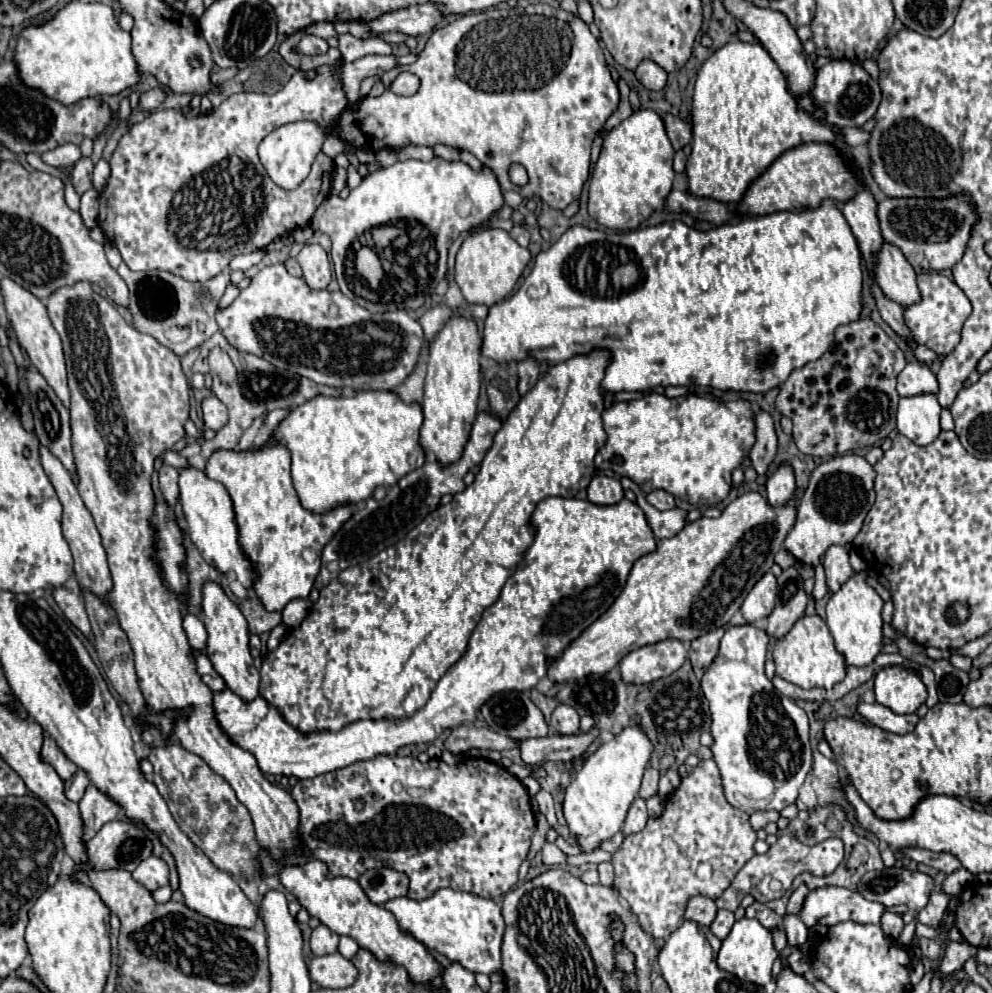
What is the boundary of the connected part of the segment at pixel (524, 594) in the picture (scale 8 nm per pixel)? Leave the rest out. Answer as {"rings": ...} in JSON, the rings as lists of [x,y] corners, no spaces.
{"rings":[[[546,498],[536,506],[532,524],[538,530],[532,546],[504,584],[500,598],[482,614],[466,654],[444,674],[426,706],[412,718],[358,720],[340,732],[300,734],[260,696],[246,704],[224,688],[212,692],[212,708],[218,726],[236,746],[256,758],[264,774],[298,776],[304,780],[378,754],[394,754],[406,744],[432,742],[446,728],[472,724],[480,704],[494,692],[524,692],[534,688],[538,680],[546,676],[546,658],[560,656],[574,638],[610,608],[622,592],[632,564],[640,556],[656,550],[656,538],[642,508],[628,498],[612,506],[598,506],[578,498]]]}

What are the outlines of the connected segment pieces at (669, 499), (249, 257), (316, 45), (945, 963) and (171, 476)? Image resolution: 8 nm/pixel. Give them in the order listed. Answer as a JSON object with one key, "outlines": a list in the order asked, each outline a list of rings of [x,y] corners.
{"outlines":[[[[654,490],[654,492],[646,494],[646,500],[648,500],[652,506],[656,506],[658,510],[670,510],[670,508],[676,506],[676,504],[674,504],[674,496],[670,496],[666,490]]],[[[256,250],[256,252],[252,252],[252,254],[240,254],[240,256],[236,256],[232,262],[230,262],[230,270],[242,270],[242,272],[246,272],[250,266],[254,266],[254,264],[258,264],[260,260],[262,260],[262,252],[260,250]]],[[[304,36],[302,42],[298,44],[298,52],[306,54],[306,56],[314,56],[314,54],[326,54],[328,52],[328,44],[324,38],[318,36]]],[[[948,940],[944,956],[942,956],[942,962],[940,962],[940,970],[944,974],[952,974],[952,972],[956,972],[956,970],[960,970],[964,966],[968,956],[974,956],[974,954],[976,954],[974,946],[964,944],[964,942]]],[[[162,466],[158,474],[160,474],[160,492],[166,504],[174,508],[178,502],[178,470],[172,466]]]]}

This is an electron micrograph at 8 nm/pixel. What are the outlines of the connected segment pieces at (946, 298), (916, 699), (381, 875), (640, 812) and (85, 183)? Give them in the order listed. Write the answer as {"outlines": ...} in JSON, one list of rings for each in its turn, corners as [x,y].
{"outlines":[[[[920,272],[916,280],[918,280],[918,290],[920,290],[922,298],[920,298],[920,302],[904,308],[904,322],[910,328],[912,338],[916,342],[928,346],[936,354],[950,354],[956,348],[956,344],[960,340],[960,330],[972,312],[970,300],[956,286],[954,280],[950,280],[942,274]]],[[[888,666],[876,674],[876,702],[892,708],[898,714],[912,714],[926,702],[926,686],[918,674],[902,668]]],[[[392,868],[368,870],[358,878],[362,890],[370,898],[370,902],[382,906],[386,900],[406,896],[408,894],[408,876],[400,874]]],[[[636,798],[628,810],[628,816],[626,816],[626,822],[624,822],[624,828],[622,832],[628,836],[628,834],[636,834],[640,832],[648,822],[648,812],[646,812],[646,802],[642,798]]],[[[80,158],[72,170],[72,184],[78,194],[84,194],[86,190],[92,188],[92,160],[90,158]]]]}

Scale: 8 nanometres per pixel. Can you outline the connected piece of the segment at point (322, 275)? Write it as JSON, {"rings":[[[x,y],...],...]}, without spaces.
{"rings":[[[304,244],[298,254],[298,262],[302,266],[304,280],[306,284],[310,284],[310,288],[322,290],[328,286],[332,278],[332,264],[320,244]]]}

